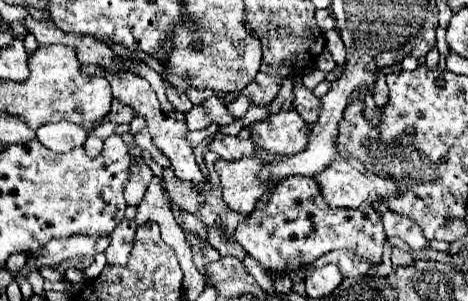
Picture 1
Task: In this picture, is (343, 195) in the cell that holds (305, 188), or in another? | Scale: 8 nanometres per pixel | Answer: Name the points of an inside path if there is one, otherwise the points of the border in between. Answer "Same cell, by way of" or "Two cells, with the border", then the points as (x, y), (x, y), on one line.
Two cells, with the border (313, 177), (322, 192), (324, 201), (330, 207), (358, 208), (363, 206), (365, 202), (370, 202), (382, 213)

